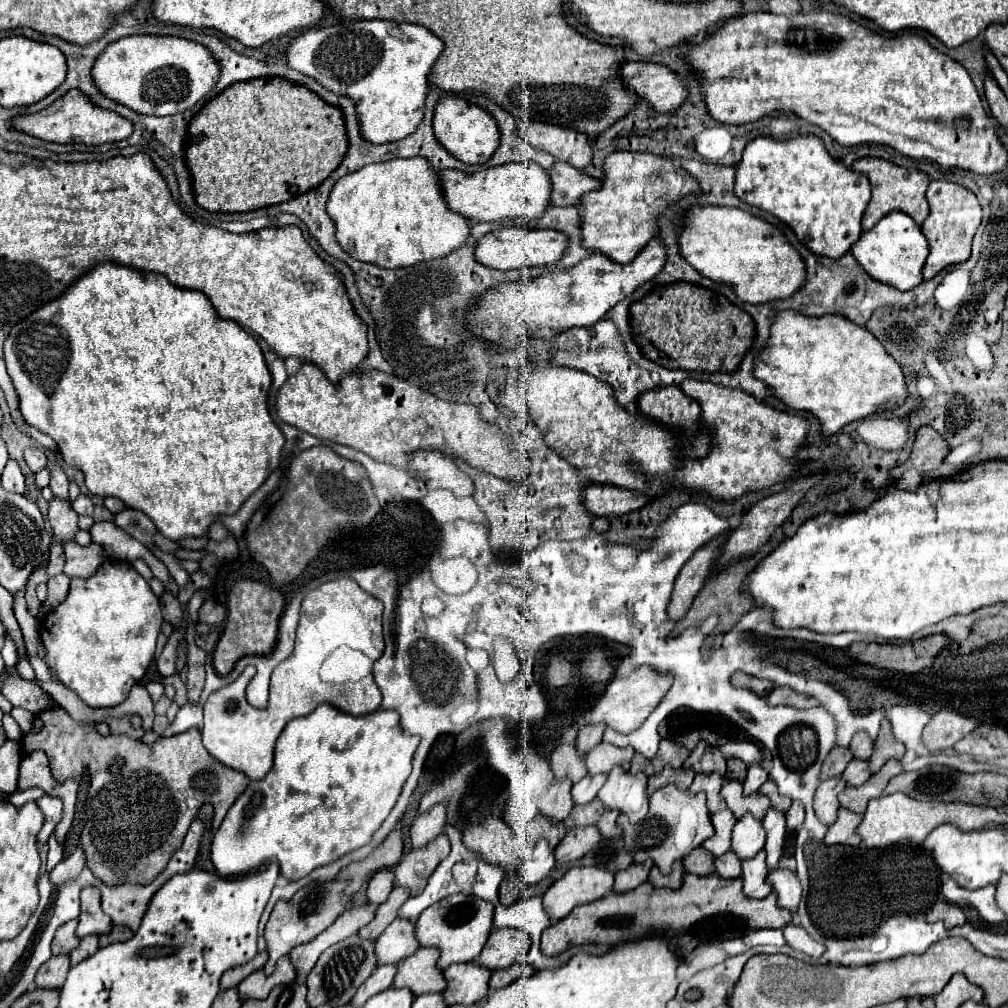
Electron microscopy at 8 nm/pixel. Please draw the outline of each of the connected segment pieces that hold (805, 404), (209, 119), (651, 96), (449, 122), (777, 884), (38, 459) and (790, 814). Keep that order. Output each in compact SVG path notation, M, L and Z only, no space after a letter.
M794 310L776 314L770 326L768 342L754 358L754 376L764 382L786 406L812 412L820 420L820 430L824 436L836 434L848 422L868 418L878 408L894 408L906 400L906 382L898 362L886 354L884 346L868 330L856 326L840 314L828 314L820 318L796 314Z
M254 78L248 82L240 82L240 84L232 84L228 86L224 92L220 92L216 98L212 98L188 124L188 154L184 154L184 158L188 158L188 172L192 172L192 188L194 188L194 200L210 212L248 212L248 210L256 210L256 208L266 208L272 204L280 204L286 202L290 198L296 198L298 194L304 194L312 188L316 188L322 180L326 180L330 176L330 172L336 170L336 166L340 166L346 150L348 150L348 140L346 140L346 130L344 130L344 120L342 120L342 112L336 106L328 106L318 94L306 90L304 86L292 84L284 78Z
M624 62L620 64L620 78L628 90L656 112L676 110L688 96L678 74L662 64Z
M444 96L434 106L432 122L436 140L458 160L466 164L484 164L500 144L500 132L496 120L476 104L470 104L458 96Z
M776 868L768 874L768 882L778 892L778 904L796 912L798 902L802 898L802 886L798 876L788 868Z
M26 448L24 458L26 458L26 464L32 472L38 472L46 466L46 454L42 448Z
M792 802L790 810L786 812L786 824L788 824L788 830L796 830L800 828L804 822L804 806L800 802Z

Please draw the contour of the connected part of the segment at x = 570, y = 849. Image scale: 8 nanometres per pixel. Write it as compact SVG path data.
M572 826L568 830L566 838L562 838L554 850L556 862L558 864L574 862L574 860L582 858L588 850L592 850L600 840L602 840L602 836L596 826L582 826L582 828Z

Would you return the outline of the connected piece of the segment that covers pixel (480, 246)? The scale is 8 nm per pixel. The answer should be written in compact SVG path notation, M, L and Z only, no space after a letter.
M502 226L500 230L488 232L476 242L476 262L496 268L496 270L512 270L522 266L544 266L558 262L566 250L566 236L558 230L536 230L524 226Z

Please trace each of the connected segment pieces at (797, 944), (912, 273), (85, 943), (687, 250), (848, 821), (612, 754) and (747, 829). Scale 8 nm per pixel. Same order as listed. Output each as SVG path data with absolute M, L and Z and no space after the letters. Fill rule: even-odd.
M788 924L788 926L782 928L782 932L784 932L784 938L786 938L786 944L790 944L790 946L796 948L796 950L802 950L802 952L808 954L808 956L818 958L818 956L822 956L822 954L826 952L826 948L824 948L820 942L816 942L816 940L814 940L802 926L798 926L798 924Z
M890 212L872 230L862 232L850 252L872 278L898 290L912 290L922 282L922 266L928 258L928 240L924 238L920 226L908 218L908 214Z
M94 934L94 936L86 936L86 938L82 938L82 940L80 940L80 946L78 946L76 950L70 952L72 966L78 964L78 962L82 962L84 958L96 954L96 950L98 950L98 936L96 936L96 934Z
M692 206L678 224L680 254L702 276L728 284L734 294L750 304L792 296L804 286L806 270L800 254L770 222L728 206Z
M848 808L838 810L838 820L828 828L828 834L824 838L824 844L848 844L848 846L858 846L860 836L856 834L858 824L862 822L862 816L850 812Z
M600 742L586 754L586 766L588 766L590 774L598 774L598 772L608 774L612 770L612 766L616 766L616 764L620 764L624 770L628 770L632 754L634 754L632 746L620 748L614 744Z
M746 814L740 818L732 832L732 850L738 854L738 858L746 860L752 858L760 848L764 848L764 826L754 814Z

